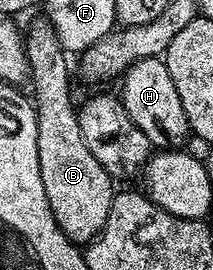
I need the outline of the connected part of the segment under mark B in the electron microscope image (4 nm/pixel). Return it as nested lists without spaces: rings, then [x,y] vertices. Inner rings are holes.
[[[39,18],[24,28],[26,57],[30,67],[29,83],[34,83],[32,103],[38,111],[36,142],[40,158],[40,178],[44,178],[44,194],[48,194],[48,206],[70,240],[84,244],[101,232],[107,221],[111,199],[115,194],[113,177],[84,142],[76,111],[76,102],[70,97],[70,64],[56,30],[49,20]]]

